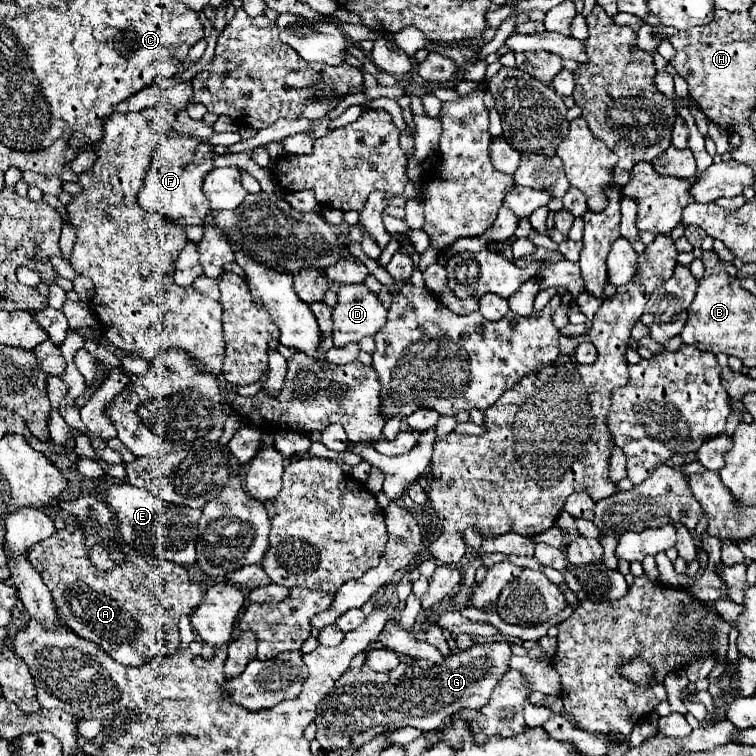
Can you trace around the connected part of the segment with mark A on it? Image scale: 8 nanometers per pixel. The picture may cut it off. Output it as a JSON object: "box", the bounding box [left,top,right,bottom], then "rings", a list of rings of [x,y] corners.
{"box":[28,525,202,665],"rings":[[[66,525],[66,529],[56,531],[56,535],[36,543],[28,551],[30,563],[34,563],[36,571],[40,573],[42,581],[52,593],[58,621],[60,625],[72,627],[76,635],[94,641],[100,645],[114,661],[122,665],[140,665],[150,661],[152,657],[174,651],[180,647],[180,633],[178,633],[178,619],[180,615],[192,615],[192,611],[202,603],[202,587],[190,579],[188,571],[182,565],[176,563],[148,563],[146,559],[140,559],[140,555],[132,553],[132,549],[124,543],[120,543],[126,559],[124,563],[112,567],[110,571],[102,571],[96,565],[92,565],[88,547],[84,543],[84,531],[78,525]]]}

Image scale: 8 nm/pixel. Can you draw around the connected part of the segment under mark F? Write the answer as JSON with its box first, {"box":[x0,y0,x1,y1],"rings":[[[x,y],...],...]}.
{"box":[138,135,214,229],"rings":[[[172,135],[154,149],[150,169],[144,177],[144,185],[138,191],[138,203],[148,211],[166,215],[174,223],[180,223],[184,229],[188,227],[188,223],[202,225],[210,211],[208,199],[202,193],[202,183],[212,169],[214,169],[212,145],[196,137]]]}

